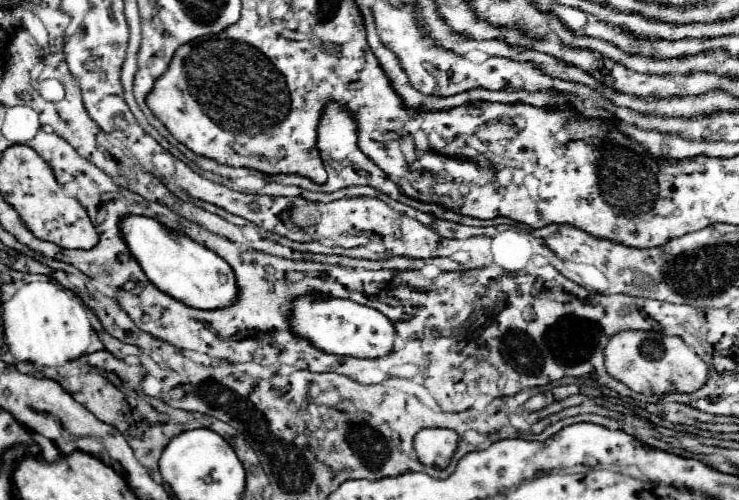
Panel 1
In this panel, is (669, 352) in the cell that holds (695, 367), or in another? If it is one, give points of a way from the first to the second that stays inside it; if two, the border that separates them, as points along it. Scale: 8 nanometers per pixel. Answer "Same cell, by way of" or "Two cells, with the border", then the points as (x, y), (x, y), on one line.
Same cell, by way of (682, 363)

